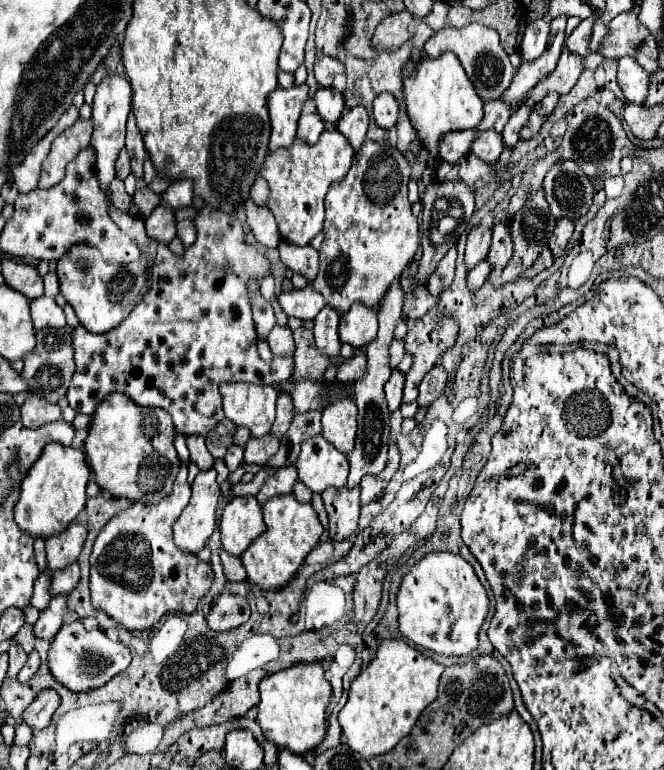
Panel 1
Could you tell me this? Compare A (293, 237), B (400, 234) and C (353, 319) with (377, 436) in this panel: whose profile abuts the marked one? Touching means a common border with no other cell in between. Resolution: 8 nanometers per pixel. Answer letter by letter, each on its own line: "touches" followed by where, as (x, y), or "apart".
A: apart
B: touches (387, 292)
C: touches (377, 328)

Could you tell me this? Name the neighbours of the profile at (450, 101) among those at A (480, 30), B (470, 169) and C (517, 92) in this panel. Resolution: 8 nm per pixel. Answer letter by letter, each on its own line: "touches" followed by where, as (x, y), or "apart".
A: touches (463, 69)
B: apart
C: apart

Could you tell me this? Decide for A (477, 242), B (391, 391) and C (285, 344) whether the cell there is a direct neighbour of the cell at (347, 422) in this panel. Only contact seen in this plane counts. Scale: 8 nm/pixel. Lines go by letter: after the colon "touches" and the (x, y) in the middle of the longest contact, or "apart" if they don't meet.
A: apart
B: apart
C: apart

